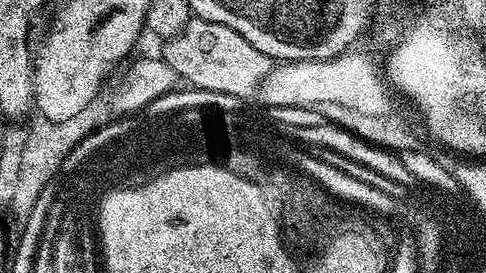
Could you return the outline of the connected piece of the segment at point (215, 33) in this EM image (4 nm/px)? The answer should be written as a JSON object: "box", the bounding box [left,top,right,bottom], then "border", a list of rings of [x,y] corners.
{"box":[160,17,269,96],"border":[[[192,17],[181,33],[166,39],[162,46],[160,57],[175,69],[176,75],[184,74],[193,85],[204,86],[207,92],[250,96],[260,89],[269,71],[269,59],[257,52],[241,32],[203,18]]]}

